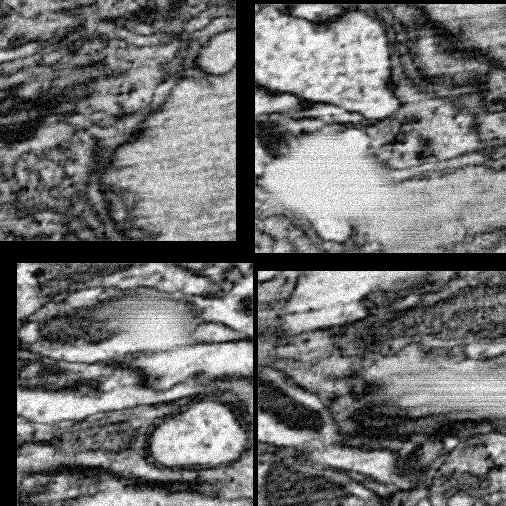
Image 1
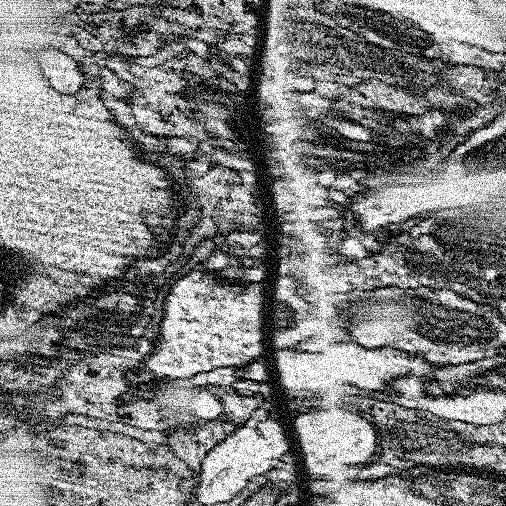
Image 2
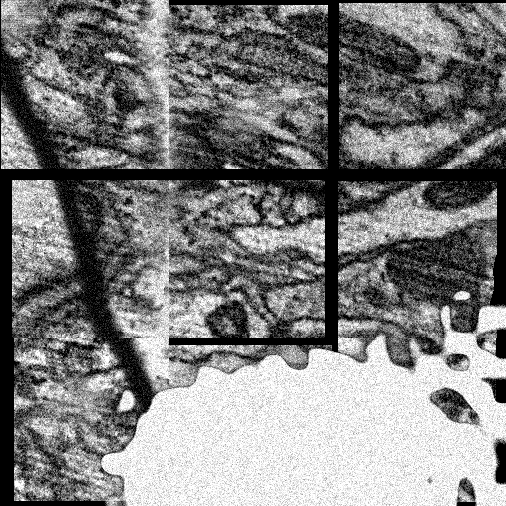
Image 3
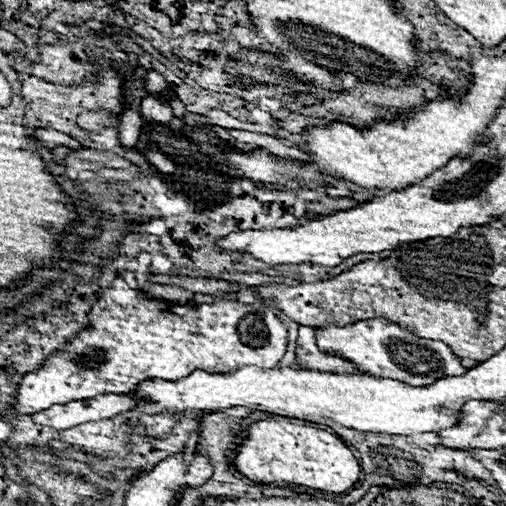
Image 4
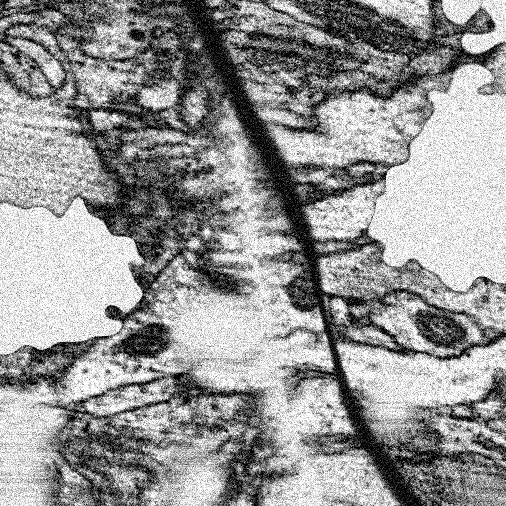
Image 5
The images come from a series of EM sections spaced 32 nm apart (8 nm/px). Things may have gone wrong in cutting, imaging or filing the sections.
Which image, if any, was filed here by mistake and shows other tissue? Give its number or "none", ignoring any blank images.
none

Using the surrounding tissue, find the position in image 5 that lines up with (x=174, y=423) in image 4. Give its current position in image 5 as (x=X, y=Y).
(x=235, y=403)

